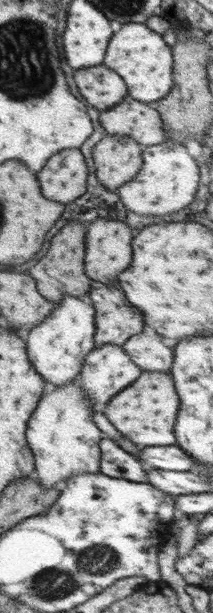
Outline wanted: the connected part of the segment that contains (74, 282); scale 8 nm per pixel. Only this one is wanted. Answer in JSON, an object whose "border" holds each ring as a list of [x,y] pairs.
{"border":[[[71,223],[65,226],[55,238],[51,240],[49,251],[33,268],[29,274],[36,281],[36,290],[56,305],[61,304],[65,296],[83,299],[89,295],[92,281],[85,274],[84,257],[85,257],[85,236],[87,226],[80,223]]]}

